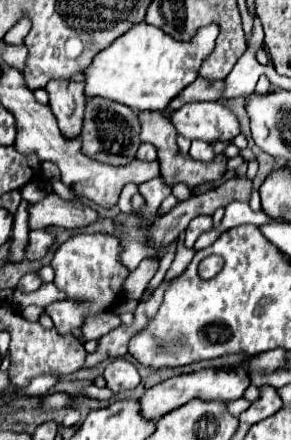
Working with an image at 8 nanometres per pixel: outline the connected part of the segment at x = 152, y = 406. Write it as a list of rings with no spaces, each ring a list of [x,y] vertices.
[[[205,368],[205,370],[199,370],[199,372],[191,372],[191,374],[179,374],[179,376],[173,376],[165,382],[159,382],[155,384],[153,388],[149,388],[139,404],[141,404],[141,416],[149,422],[157,420],[159,416],[179,408],[181,404],[193,400],[193,398],[199,398],[199,400],[217,400],[217,402],[229,402],[229,400],[237,400],[243,396],[245,388],[249,386],[249,374],[241,368]]]

